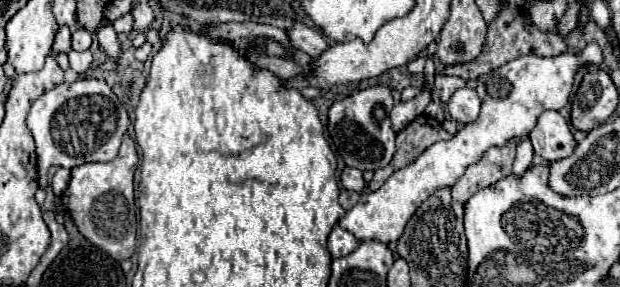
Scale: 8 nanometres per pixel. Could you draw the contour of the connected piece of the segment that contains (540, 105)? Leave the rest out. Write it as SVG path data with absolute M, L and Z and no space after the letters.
M590 43L582 53L560 53L558 57L536 57L524 55L516 61L510 61L490 73L484 73L476 79L478 97L482 109L476 121L464 125L452 139L438 141L426 147L418 159L414 159L404 169L394 171L378 191L364 191L360 201L338 221L338 225L350 231L358 241L376 239L382 243L394 243L402 235L406 221L414 215L418 205L422 205L436 189L452 187L468 165L478 163L486 149L502 147L512 139L526 137L542 111L556 109L560 111L570 97L572 77L580 65L602 63L602 51L596 43Z

